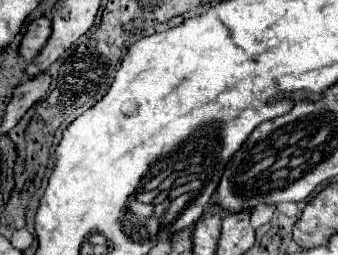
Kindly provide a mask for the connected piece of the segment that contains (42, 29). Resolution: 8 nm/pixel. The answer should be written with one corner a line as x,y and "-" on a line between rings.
36,18
36,20
32,20
28,24
28,28
26,28
26,34
24,34
20,46
18,46
18,54
26,62
30,62
42,50
42,46
46,44
50,32
52,32
52,22
48,18

